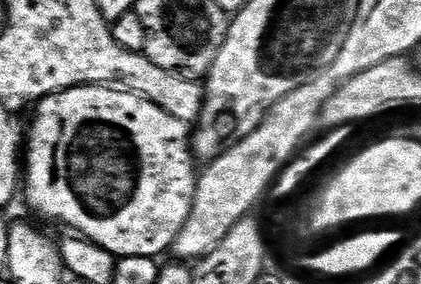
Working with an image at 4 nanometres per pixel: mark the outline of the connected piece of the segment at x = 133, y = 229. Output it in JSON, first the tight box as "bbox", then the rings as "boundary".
{"bbox":[24,86,199,258],"boundary":[[[77,86],[71,90],[61,90],[59,94],[49,94],[37,103],[38,111],[34,114],[34,123],[30,126],[30,138],[24,142],[24,198],[26,202],[42,218],[50,222],[63,222],[74,230],[79,230],[83,239],[95,246],[101,246],[108,253],[118,258],[128,256],[148,256],[158,258],[169,251],[180,236],[181,229],[192,212],[194,193],[197,190],[199,175],[194,172],[196,159],[192,153],[192,130],[187,123],[176,120],[176,116],[168,116],[164,108],[152,104],[139,94],[131,94],[129,90],[113,86]]]}

